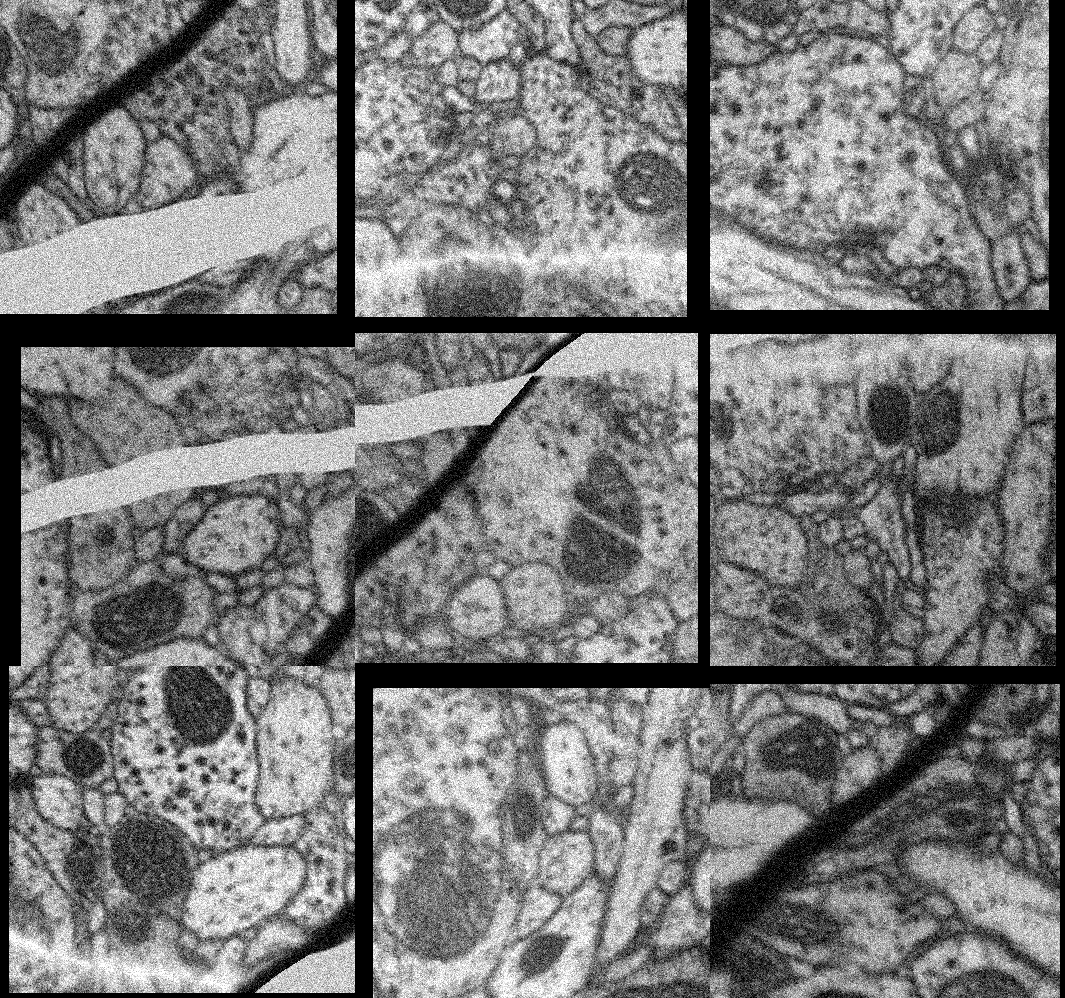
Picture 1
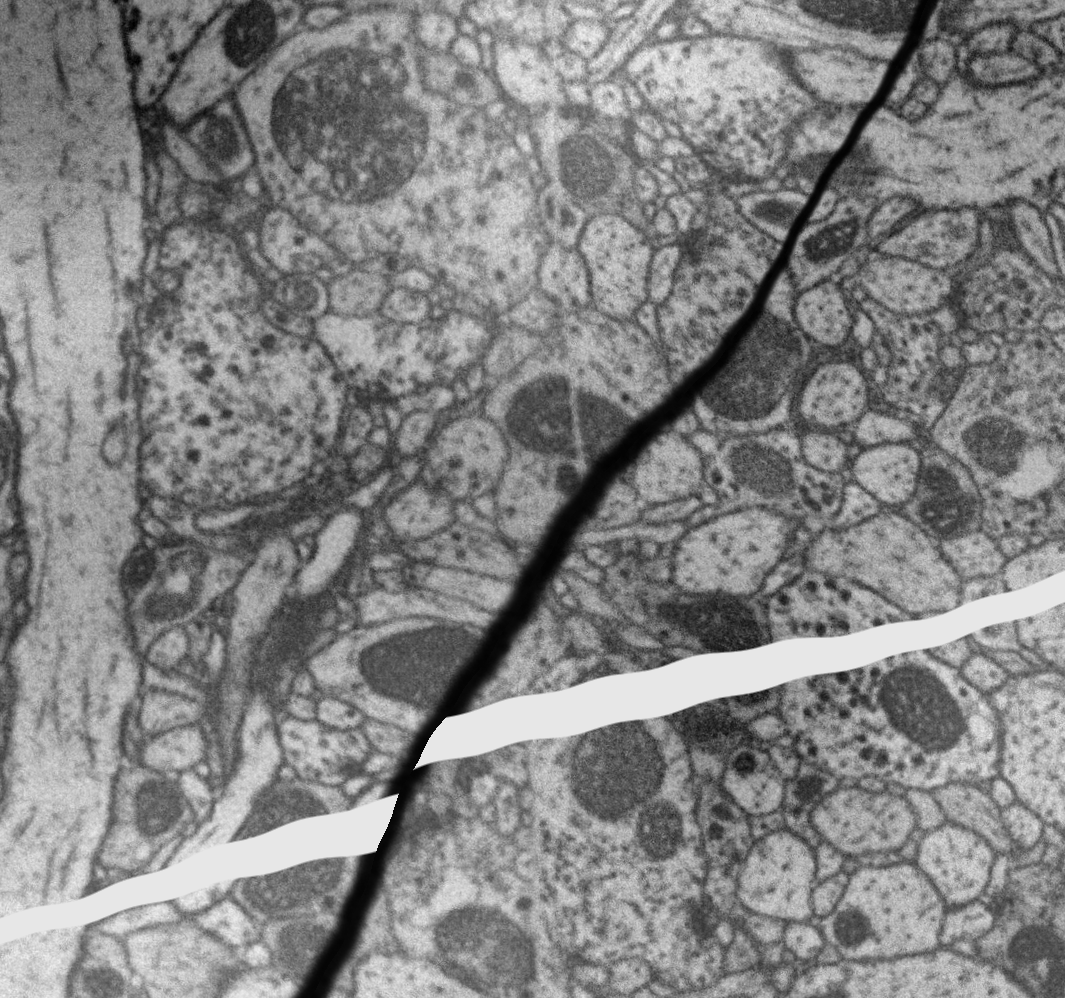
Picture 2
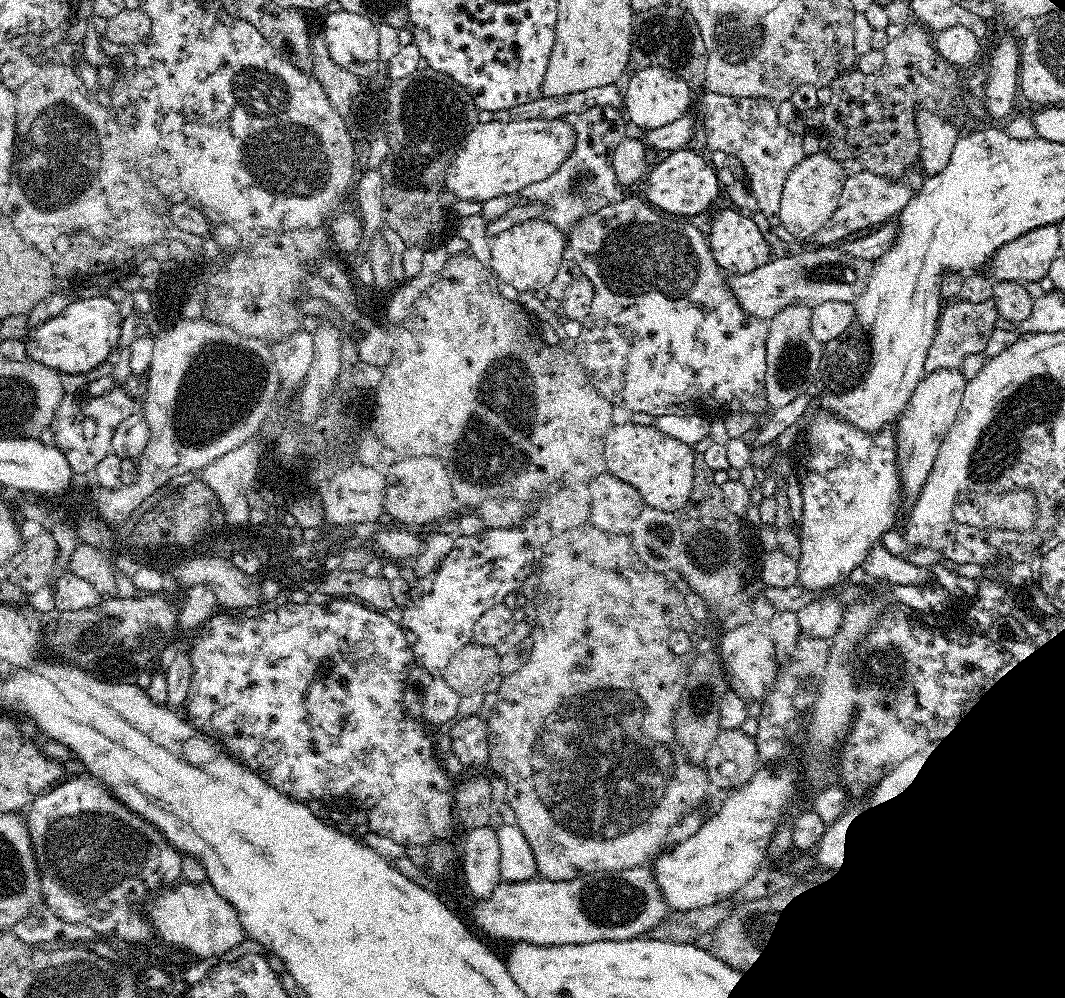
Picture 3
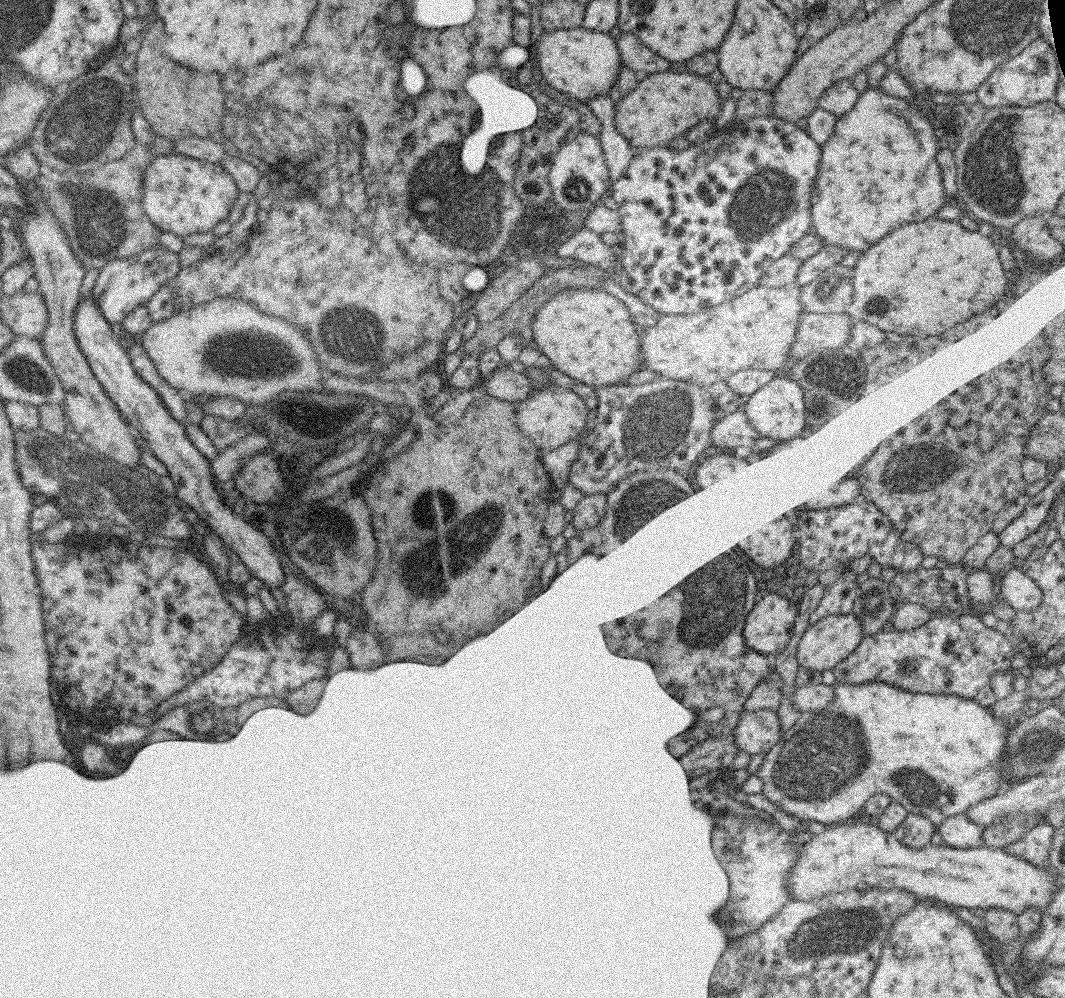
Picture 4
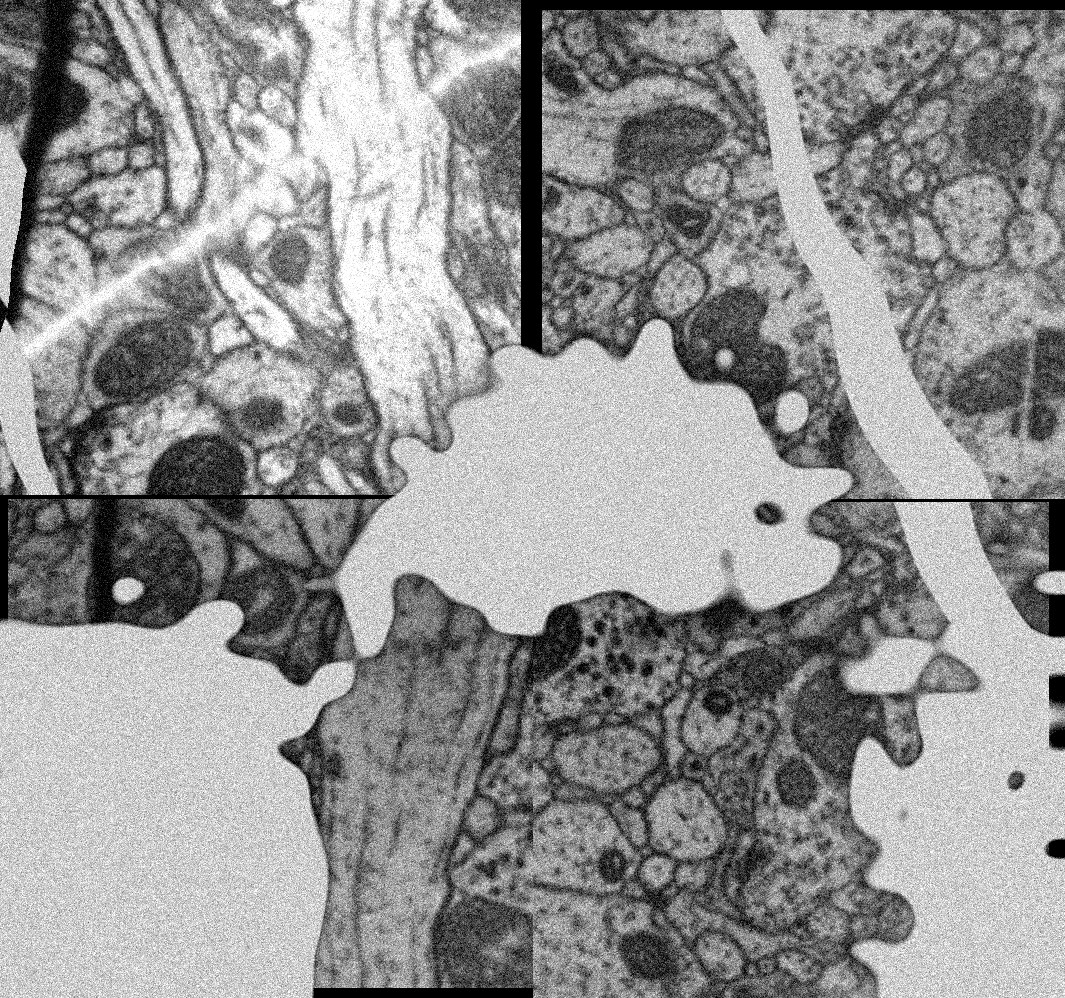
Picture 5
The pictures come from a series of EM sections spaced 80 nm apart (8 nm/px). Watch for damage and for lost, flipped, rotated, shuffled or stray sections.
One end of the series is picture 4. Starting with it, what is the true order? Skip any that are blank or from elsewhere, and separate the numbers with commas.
4, 5, 2, 3, 1

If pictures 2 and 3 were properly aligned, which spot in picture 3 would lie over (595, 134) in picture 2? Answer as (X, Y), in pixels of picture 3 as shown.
(743, 562)

